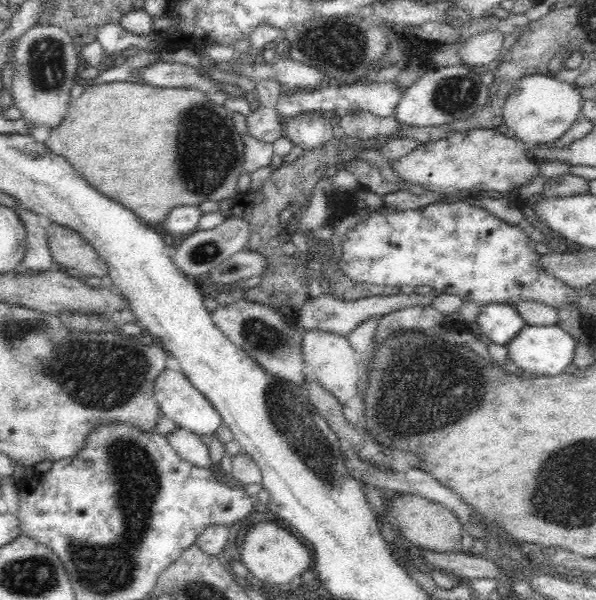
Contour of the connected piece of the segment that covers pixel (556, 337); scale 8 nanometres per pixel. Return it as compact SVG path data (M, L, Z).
M557 324L551 326L525 325L505 344L508 361L522 369L525 375L555 376L564 372L574 359L576 341Z

